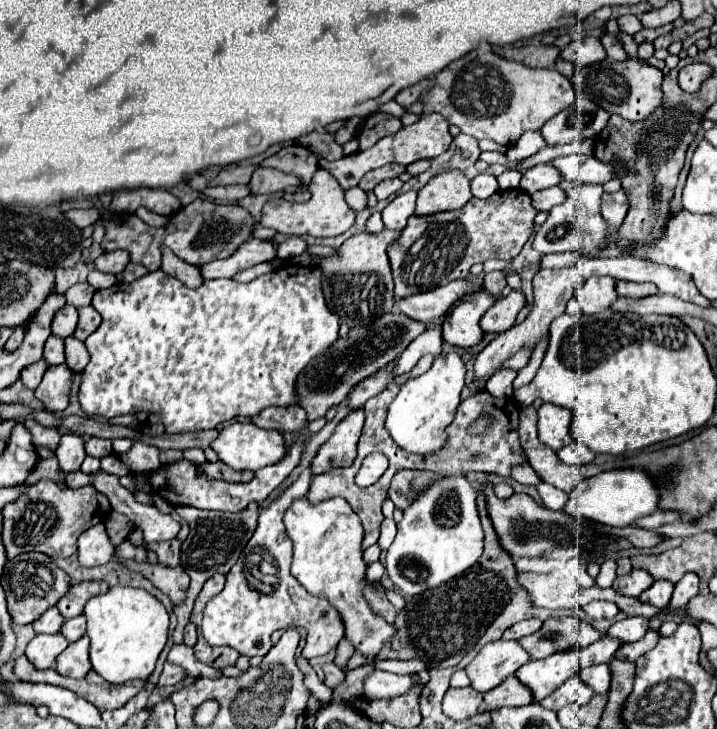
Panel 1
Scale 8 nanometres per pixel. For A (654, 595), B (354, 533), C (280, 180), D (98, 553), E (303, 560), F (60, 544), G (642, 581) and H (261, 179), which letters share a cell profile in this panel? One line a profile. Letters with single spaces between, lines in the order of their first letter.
A
B E
C H
D
F
G

